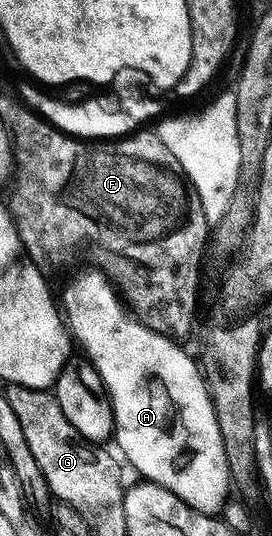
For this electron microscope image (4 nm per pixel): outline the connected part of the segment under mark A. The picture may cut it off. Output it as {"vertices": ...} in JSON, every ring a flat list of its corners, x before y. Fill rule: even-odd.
{"vertices":[[89,269,90,271,82,271,75,279,70,279,66,283,66,288,62,291,62,299,60,295,60,310,64,316,64,322,72,336,73,342,82,346,81,354,90,360,90,364,96,369,96,373,100,373,100,381,104,381,106,391,110,394,110,404,112,405,112,413,114,414,114,433,113,442,118,442,118,447,122,450,121,458,131,463,136,470,139,471,143,480,160,485,164,489,168,489,172,493,176,493,176,497,180,497,180,501,184,501,188,505,192,505,192,509,196,509,205,515,217,516,221,512,222,506,226,503,228,496,232,491,232,482,228,467,228,457,225,456,224,441,221,439,220,427,217,424,216,413,213,409,213,403,210,400,209,389,206,387,206,381,203,379,203,373,199,364,169,335,162,335,159,331,153,331,150,326,142,322,141,319,132,314,131,308,124,302,123,296,119,294,110,278,100,269]]}

